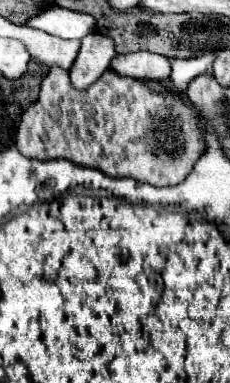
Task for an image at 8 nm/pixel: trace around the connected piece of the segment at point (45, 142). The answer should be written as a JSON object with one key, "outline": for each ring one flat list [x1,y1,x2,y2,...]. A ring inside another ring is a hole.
{"outline":[[60,66,50,68,50,74,42,80,38,102,24,110,16,134,16,146,26,158,66,158,114,178,128,176,152,186,180,184,206,150,206,142,202,140,202,132,198,128,198,110,180,96,156,92,142,80,122,78,112,70,106,70,90,88,76,90,68,80,68,72]]}

